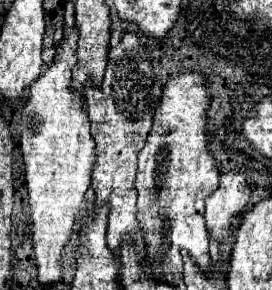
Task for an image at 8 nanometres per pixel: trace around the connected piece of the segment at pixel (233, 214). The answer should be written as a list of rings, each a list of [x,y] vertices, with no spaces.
[[[224,172],[220,186],[206,198],[206,226],[220,244],[230,236],[230,224],[240,216],[250,200],[250,184],[240,172]]]

